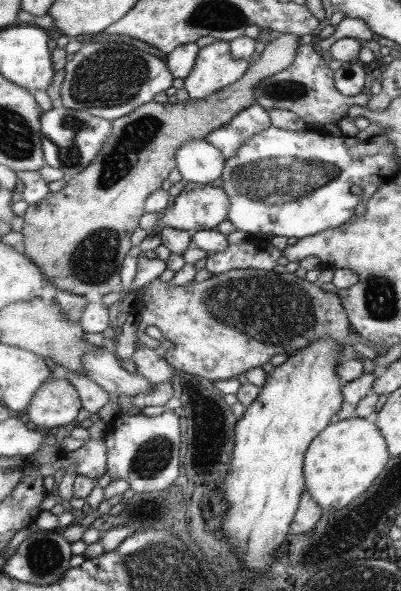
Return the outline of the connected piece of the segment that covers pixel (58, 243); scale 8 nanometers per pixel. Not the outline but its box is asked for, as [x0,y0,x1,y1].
[21,33,300,301]

